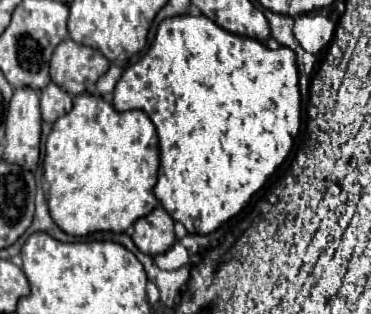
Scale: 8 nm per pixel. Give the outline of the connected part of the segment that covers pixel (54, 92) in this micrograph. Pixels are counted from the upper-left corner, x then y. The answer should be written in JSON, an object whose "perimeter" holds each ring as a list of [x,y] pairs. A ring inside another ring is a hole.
{"perimeter":[[[48,83],[40,91],[40,111],[44,121],[54,123],[58,117],[66,115],[70,109],[72,109],[72,97],[58,85]]]}

